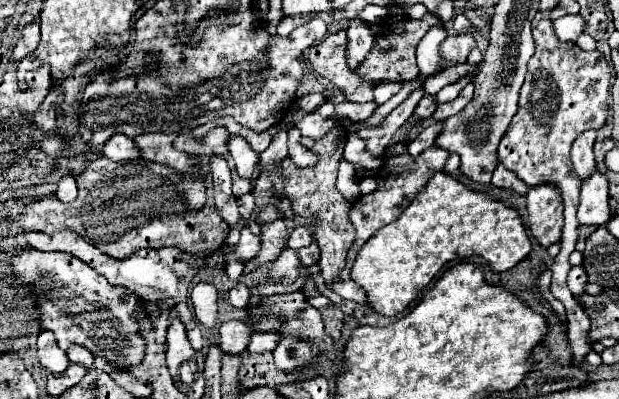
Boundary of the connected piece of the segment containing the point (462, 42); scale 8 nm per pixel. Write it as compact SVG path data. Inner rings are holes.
M471 33L447 37L443 45L439 47L439 53L443 53L443 61L447 61L447 67L461 65L467 61L469 51L475 47L475 39Z

